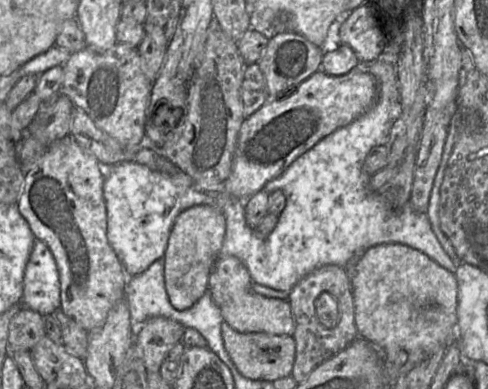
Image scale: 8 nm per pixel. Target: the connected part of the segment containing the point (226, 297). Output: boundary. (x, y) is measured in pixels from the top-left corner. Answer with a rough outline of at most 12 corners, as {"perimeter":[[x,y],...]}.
{"perimeter":[[218,258],[208,292],[240,333],[293,336],[288,300],[257,294],[240,259]]}

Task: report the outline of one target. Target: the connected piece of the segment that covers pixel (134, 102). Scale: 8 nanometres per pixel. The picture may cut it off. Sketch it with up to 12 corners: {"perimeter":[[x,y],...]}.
{"perimeter":[[85,47],[60,93],[127,152],[141,148],[153,81],[138,47]]}

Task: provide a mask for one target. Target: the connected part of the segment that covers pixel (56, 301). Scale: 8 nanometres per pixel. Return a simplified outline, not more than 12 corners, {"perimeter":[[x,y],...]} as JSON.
{"perimeter":[[35,239],[21,303],[42,316],[60,308],[48,246]]}

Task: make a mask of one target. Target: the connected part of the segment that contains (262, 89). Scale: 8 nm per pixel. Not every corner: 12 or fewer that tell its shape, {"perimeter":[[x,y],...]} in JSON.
{"perimeter":[[258,64],[246,66],[240,97],[245,118],[270,98]]}

